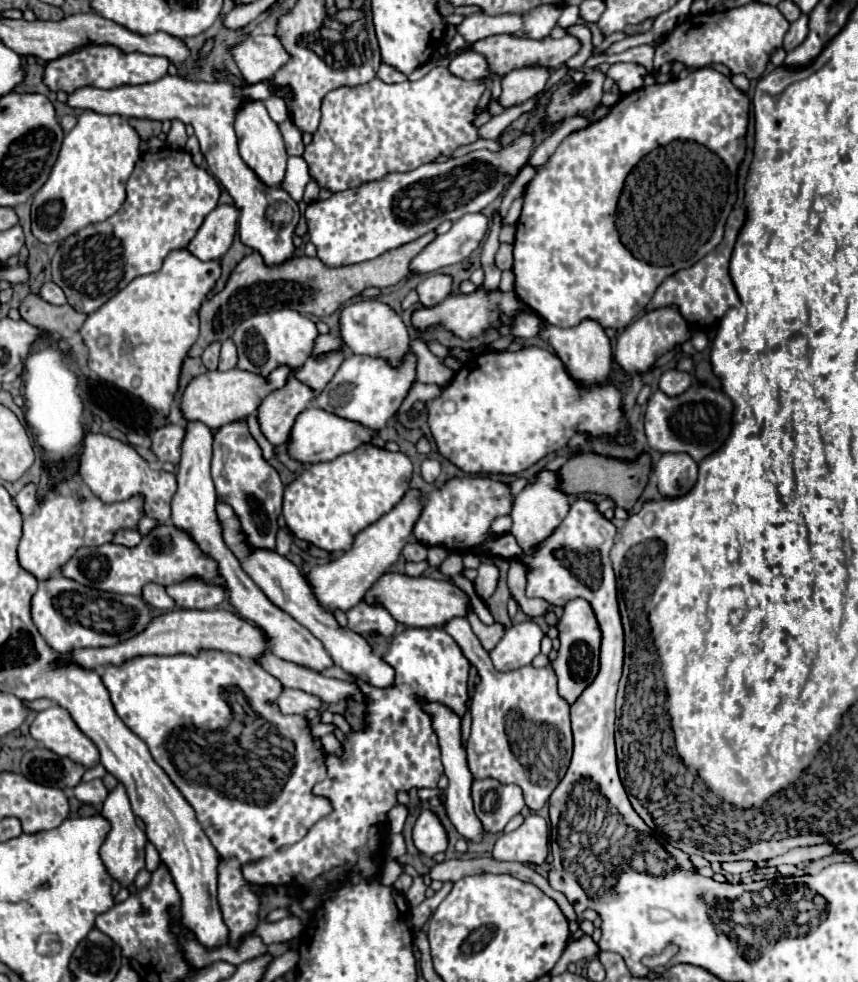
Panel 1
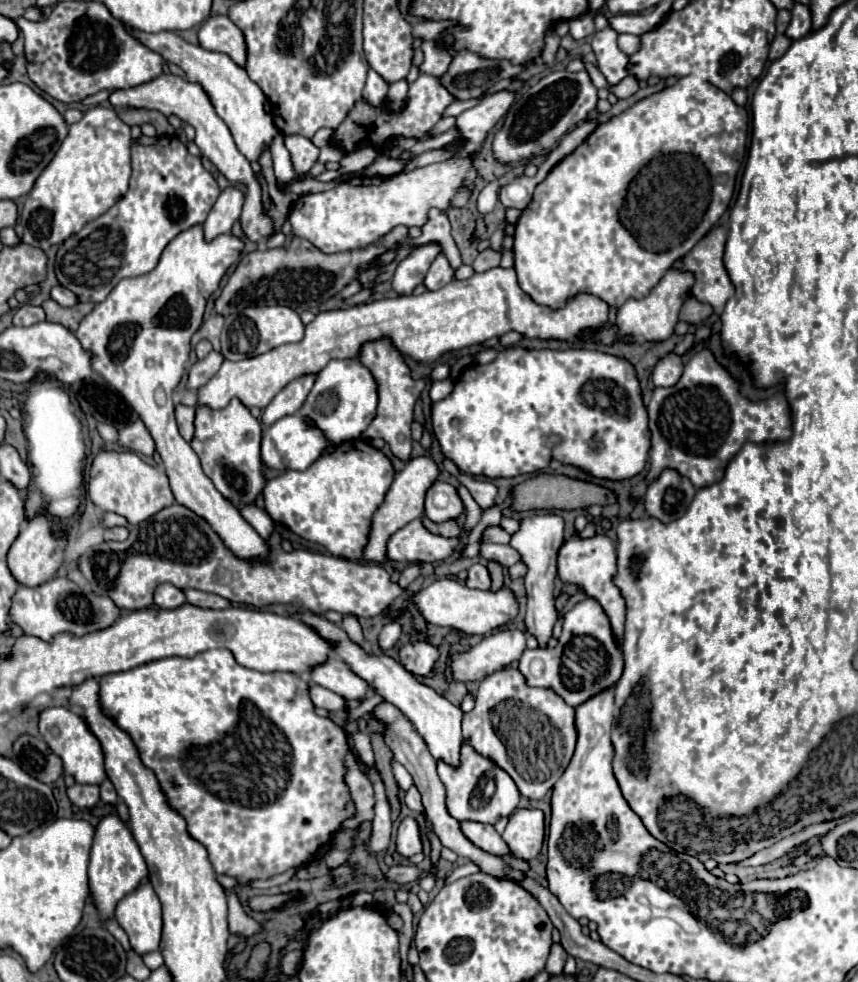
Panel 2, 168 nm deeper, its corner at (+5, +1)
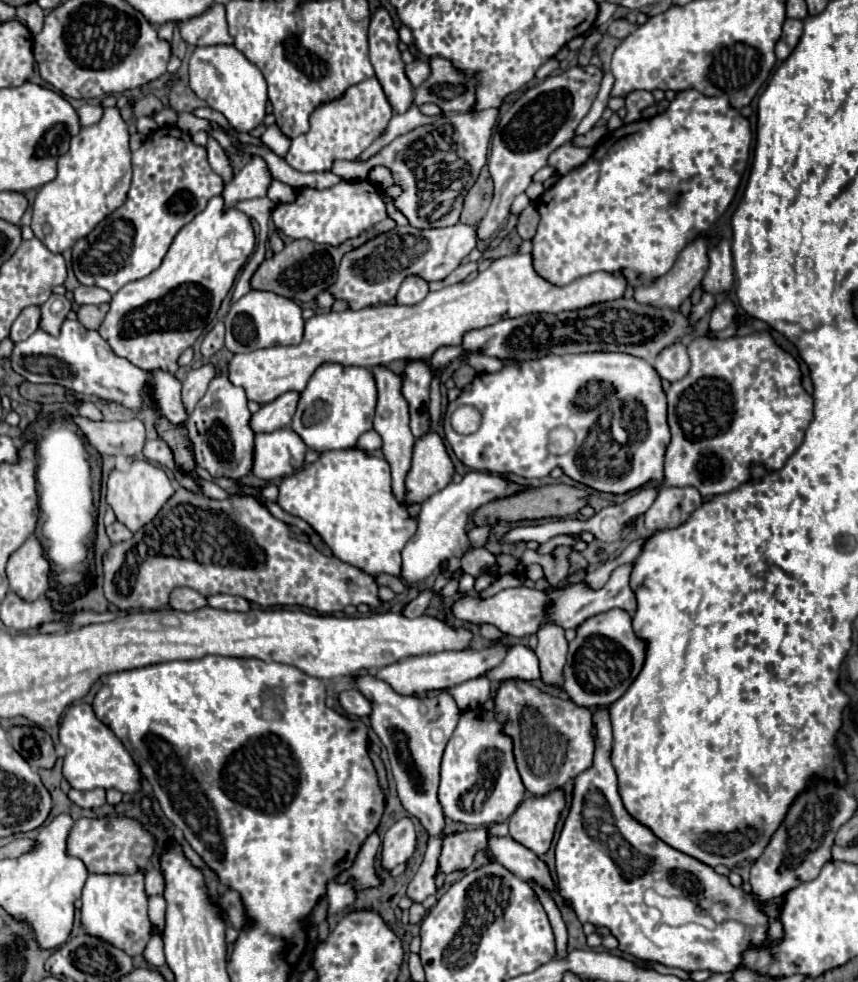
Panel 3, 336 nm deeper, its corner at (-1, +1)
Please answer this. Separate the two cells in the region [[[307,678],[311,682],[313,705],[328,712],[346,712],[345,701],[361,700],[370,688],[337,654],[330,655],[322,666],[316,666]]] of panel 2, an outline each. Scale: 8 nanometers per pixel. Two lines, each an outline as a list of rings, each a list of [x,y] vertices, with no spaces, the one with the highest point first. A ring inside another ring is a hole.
[[[337,654],[330,655],[322,666],[316,666],[307,678],[311,683],[340,694],[345,700],[361,700],[370,688]]]
[[[314,683],[310,685],[310,698],[315,707],[324,708],[328,712],[344,713],[347,710],[347,706],[345,706],[346,700],[343,696]]]

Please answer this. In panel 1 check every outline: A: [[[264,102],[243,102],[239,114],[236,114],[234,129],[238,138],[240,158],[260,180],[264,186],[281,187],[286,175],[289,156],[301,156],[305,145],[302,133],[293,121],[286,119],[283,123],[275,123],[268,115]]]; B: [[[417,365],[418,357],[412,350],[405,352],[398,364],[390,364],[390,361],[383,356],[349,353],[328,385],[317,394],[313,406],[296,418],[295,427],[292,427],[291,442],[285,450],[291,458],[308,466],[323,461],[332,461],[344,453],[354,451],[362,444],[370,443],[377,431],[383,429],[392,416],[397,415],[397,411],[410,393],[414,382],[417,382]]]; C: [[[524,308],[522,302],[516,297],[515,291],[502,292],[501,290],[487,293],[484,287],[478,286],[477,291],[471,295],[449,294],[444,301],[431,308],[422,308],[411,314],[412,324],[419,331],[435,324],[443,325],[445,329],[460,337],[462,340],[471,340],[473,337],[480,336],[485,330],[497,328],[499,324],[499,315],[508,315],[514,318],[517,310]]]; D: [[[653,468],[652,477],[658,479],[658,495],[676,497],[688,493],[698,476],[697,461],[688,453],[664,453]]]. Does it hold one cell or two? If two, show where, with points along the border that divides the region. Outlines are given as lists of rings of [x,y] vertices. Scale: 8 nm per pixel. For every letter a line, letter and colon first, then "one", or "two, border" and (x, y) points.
A: two, border (279, 125), (278, 128), (288, 156)
B: two, border (314, 404), (339, 416), (370, 426), (376, 432)
C: one
D: one

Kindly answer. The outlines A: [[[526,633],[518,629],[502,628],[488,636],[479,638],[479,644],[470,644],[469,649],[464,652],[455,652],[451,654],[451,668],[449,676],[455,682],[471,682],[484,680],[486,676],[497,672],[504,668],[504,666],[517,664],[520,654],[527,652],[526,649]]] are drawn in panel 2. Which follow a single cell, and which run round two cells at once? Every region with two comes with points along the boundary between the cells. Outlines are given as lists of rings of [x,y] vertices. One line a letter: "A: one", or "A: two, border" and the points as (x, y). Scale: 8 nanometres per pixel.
A: one

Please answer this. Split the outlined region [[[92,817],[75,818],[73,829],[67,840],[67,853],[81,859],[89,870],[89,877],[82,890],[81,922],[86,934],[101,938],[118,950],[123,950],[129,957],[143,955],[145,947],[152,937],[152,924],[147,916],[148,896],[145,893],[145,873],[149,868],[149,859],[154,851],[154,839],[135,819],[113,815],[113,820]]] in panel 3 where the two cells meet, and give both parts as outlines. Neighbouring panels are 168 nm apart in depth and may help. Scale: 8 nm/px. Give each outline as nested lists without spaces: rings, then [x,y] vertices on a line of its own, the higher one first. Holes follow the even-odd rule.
[[[113,815],[113,820],[92,817],[75,818],[67,840],[67,853],[81,859],[89,873],[133,874],[149,868],[149,859],[154,851],[154,839],[135,819]]]
[[[140,869],[133,874],[90,873],[82,890],[81,922],[86,934],[101,938],[129,957],[143,955],[152,937],[152,924],[147,916],[148,896],[145,893],[145,873]]]

